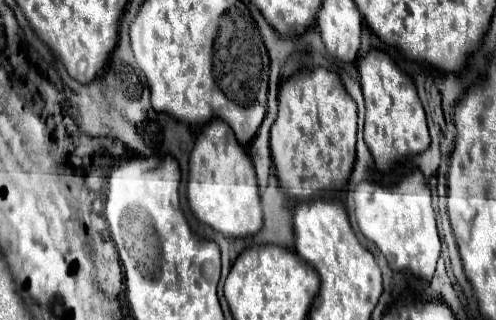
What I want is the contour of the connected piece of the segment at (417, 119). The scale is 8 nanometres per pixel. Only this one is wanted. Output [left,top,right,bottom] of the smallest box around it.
[357,50,431,172]

